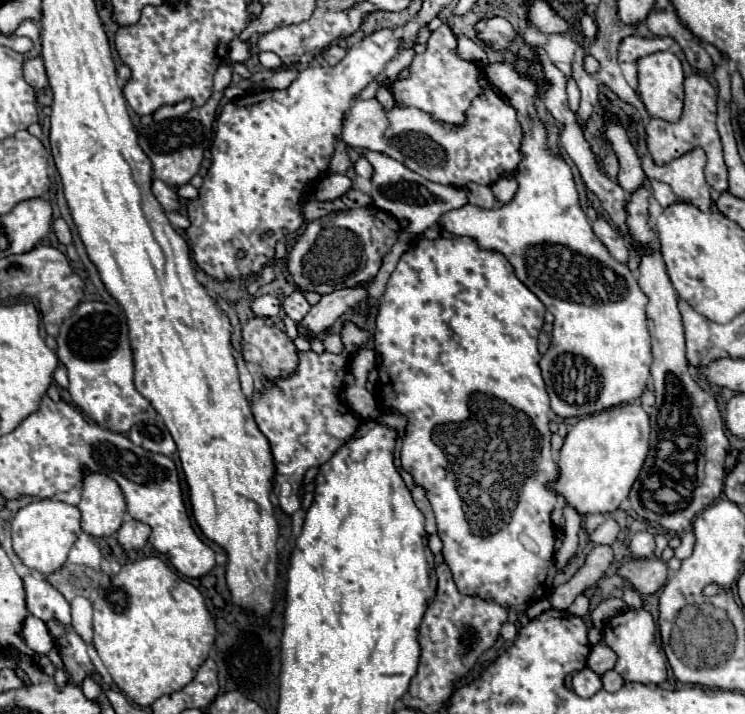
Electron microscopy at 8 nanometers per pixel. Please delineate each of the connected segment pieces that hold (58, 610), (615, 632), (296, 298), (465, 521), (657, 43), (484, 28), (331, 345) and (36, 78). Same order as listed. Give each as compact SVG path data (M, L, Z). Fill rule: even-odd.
M27 576L23 578L23 584L27 592L27 608L33 616L43 622L59 620L63 624L71 624L71 606L59 590L39 576Z
M625 610L613 616L603 628L605 644L617 654L615 672L621 674L625 682L641 682L641 684L663 684L667 680L667 658L659 652L655 642L655 624L653 616L647 610Z
M295 290L295 292L291 292L289 296L283 298L281 308L283 308L283 312L285 312L289 318L293 318L295 322L299 322L299 320L309 312L311 304L305 300L305 296L303 296L299 290Z
M439 228L427 230L419 242L407 250L397 268L393 270L387 290L379 302L379 312L375 318L375 352L381 356L379 360L379 404L381 408L389 408L397 414L403 414L407 418L407 428L401 444L401 466L405 472L409 472L415 480L417 486L425 488L425 496L429 498L435 518L437 518L437 534L443 542L443 558L445 564L449 566L453 580L459 588L461 594L467 596L481 596L481 598L491 598L503 606L515 606L515 604L525 604L533 600L541 600L549 594L549 584L547 584L547 572L551 572L551 586L555 578L555 528L551 522L551 512L559 500L557 492L551 488L551 484L557 480L559 468L553 460L551 452L551 430L549 430L549 396L545 392L545 384L541 378L539 370L539 360L541 354L537 350L537 336L543 328L543 314L545 306L543 302L521 282L517 280L511 264L507 258L499 252L489 252L481 250L475 240L465 238L465 236L451 236L445 234ZM451 404L467 404L471 416L467 420L453 422L451 420Z
M627 36L621 42L621 52L619 52L619 60L621 62L635 62L641 56L659 52L659 50L669 50L675 44L675 40L671 38L641 38L641 36Z
M491 18L491 20L481 20L477 24L479 38L489 42L495 50L515 50L523 40L515 34L513 26L505 18Z
M329 332L329 334L323 336L323 344L325 344L325 350L331 352L331 354L343 352L343 342L341 342L341 338L339 338L337 334L333 334L333 332Z
M31 58L25 62L23 66L25 72L25 80L29 86L33 86L35 90L45 90L49 86L47 82L47 74L45 74L45 66L41 58Z

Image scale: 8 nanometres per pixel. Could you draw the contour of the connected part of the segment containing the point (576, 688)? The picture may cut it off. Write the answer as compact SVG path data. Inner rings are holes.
M583 668L581 672L577 672L577 674L573 676L571 688L573 688L573 692L575 692L577 696L581 696L581 698L591 698L593 694L597 694L597 692L603 688L603 684L601 684L599 674L591 672L589 668Z

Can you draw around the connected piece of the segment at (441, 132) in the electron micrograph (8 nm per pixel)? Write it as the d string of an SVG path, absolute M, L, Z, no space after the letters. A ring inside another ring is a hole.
M481 78L479 82L485 92L473 100L463 126L435 122L423 110L407 106L393 106L391 112L383 112L383 106L375 98L371 98L355 100L351 104L351 110L343 118L343 130L339 134L339 140L345 142L345 146L349 148L367 148L387 154L431 182L451 186L465 186L467 182L477 182L491 186L499 178L515 174L521 162L519 144L523 130L513 106L507 104L507 100L503 100L485 78ZM459 148L463 148L469 156L467 168L459 168L455 162Z

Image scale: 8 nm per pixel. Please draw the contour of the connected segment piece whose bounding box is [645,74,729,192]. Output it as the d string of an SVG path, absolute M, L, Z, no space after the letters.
M691 74L685 78L685 110L683 116L679 118L679 122L665 122L665 120L657 120L651 118L649 124L645 126L645 134L647 134L647 150L653 158L653 162L657 166L669 164L671 160L683 156L685 152L693 150L693 148L703 148L707 154L707 182L711 188L715 188L717 192L725 192L729 188L727 184L727 166L723 162L723 150L721 150L721 138L715 126L715 112L717 112L717 92L715 88L709 84L709 80L705 76L699 74Z

